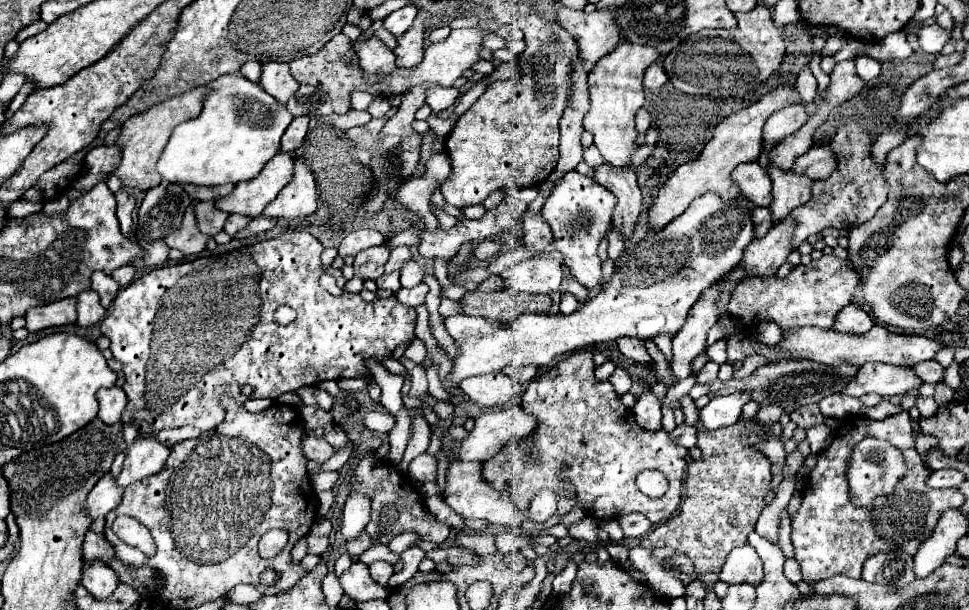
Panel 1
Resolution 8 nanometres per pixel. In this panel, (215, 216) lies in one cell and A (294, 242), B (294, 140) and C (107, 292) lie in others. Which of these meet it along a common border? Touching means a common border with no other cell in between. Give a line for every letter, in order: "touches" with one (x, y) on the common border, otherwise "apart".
A: apart
B: apart
C: apart

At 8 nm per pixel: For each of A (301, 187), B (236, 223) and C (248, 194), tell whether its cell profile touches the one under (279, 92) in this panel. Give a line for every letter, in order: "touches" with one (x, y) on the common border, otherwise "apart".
A: apart
B: apart
C: apart

